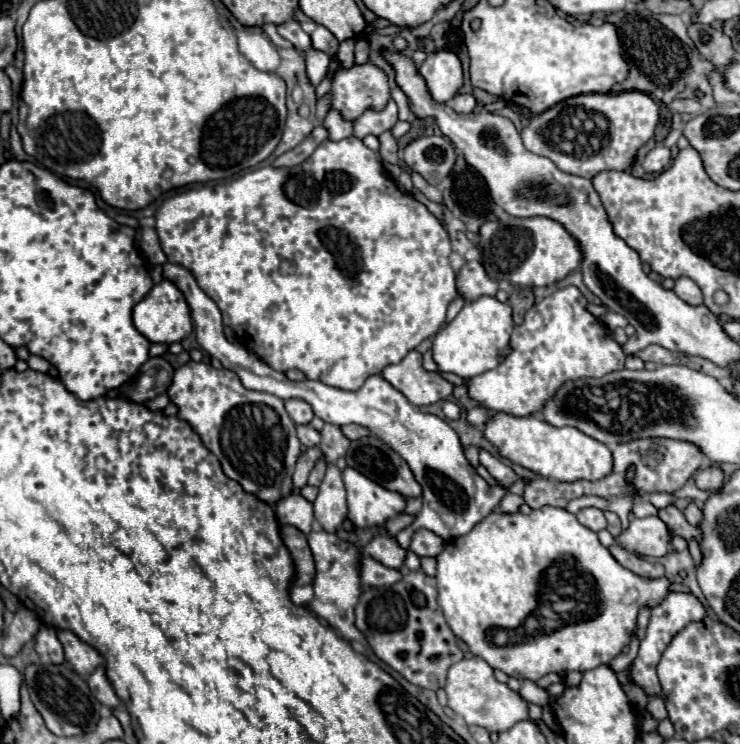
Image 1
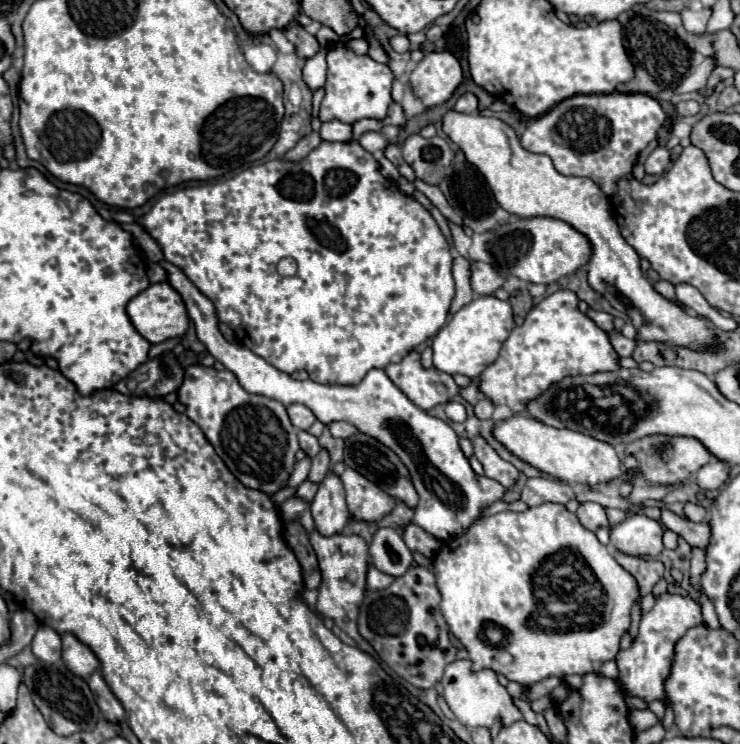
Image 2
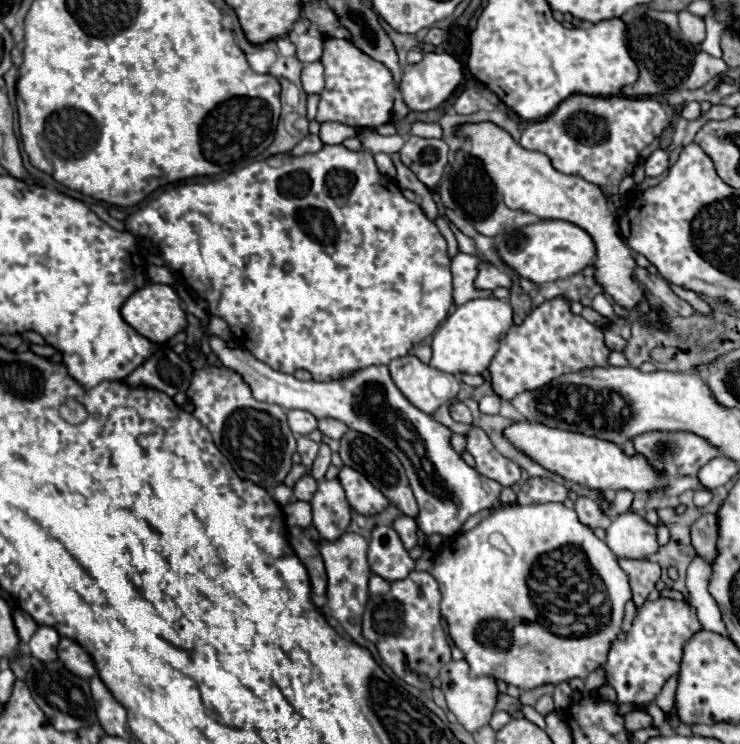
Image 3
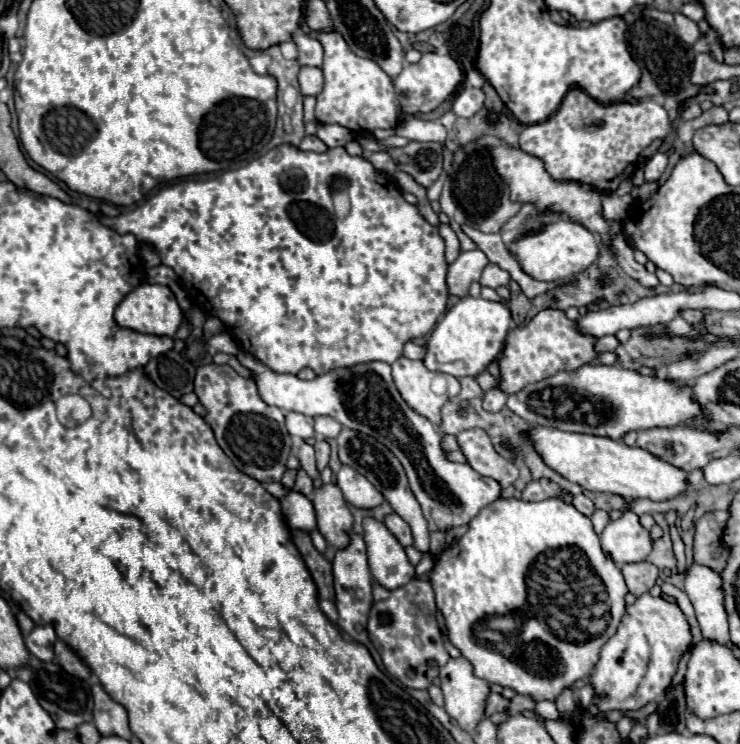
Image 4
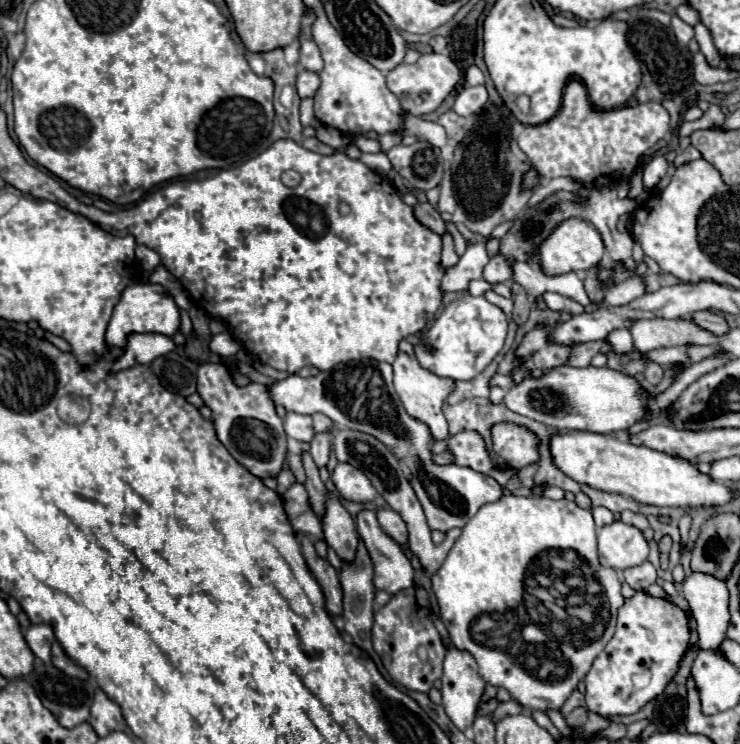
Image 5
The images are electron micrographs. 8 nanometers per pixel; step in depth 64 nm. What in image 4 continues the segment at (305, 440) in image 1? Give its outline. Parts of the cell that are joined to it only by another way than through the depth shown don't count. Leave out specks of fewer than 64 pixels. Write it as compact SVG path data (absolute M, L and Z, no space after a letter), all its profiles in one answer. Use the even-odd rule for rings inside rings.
M302 444L300 452L298 452L298 460L300 460L300 466L308 472L308 476L312 478L314 482L314 488L320 488L322 486L322 480L320 480L320 472L316 470L316 462L314 462L314 448L310 444Z

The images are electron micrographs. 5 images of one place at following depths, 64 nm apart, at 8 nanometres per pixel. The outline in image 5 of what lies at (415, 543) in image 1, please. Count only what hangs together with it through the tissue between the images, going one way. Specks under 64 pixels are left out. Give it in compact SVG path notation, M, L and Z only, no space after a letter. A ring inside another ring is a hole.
M382 508L376 512L376 516L378 516L378 524L384 530L384 534L388 534L398 544L408 542L408 530L398 512L394 512L392 508Z

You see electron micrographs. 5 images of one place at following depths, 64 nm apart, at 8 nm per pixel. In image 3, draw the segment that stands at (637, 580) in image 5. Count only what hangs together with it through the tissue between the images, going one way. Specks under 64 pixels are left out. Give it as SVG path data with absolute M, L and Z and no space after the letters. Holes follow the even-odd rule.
M618 560L618 564L628 574L632 600L636 602L636 606L640 606L650 590L656 586L660 578L660 566L650 560Z

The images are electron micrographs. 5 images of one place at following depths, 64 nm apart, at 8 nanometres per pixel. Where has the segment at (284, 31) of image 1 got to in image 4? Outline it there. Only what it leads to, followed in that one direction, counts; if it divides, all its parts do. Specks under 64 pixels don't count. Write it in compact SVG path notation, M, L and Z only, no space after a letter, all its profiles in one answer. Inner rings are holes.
M294 34L292 38L298 46L298 64L300 66L322 66L322 46L314 36L308 34Z

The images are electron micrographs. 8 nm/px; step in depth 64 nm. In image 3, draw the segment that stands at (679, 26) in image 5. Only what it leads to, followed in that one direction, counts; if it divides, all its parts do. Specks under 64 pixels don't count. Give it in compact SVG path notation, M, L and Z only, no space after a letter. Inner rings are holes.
M682 10L682 12L678 12L678 22L680 22L682 34L692 44L700 44L704 40L704 22L702 22L702 18L690 14L688 10Z

